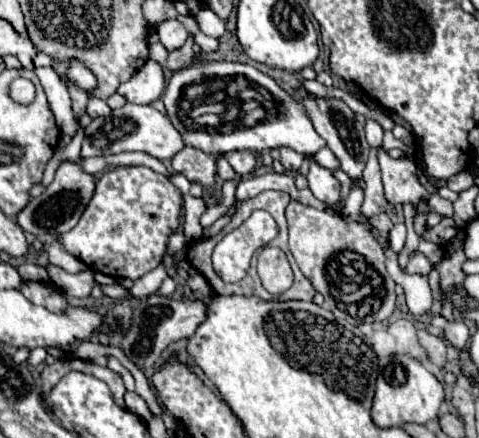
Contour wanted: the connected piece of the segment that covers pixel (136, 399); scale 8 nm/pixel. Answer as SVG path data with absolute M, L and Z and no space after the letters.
M135 392L125 394L125 404L127 404L129 412L137 414L137 416L139 416L139 418L143 418L145 422L149 422L149 420L153 418L153 414L151 414L151 410L149 410L147 402L145 402L145 400L143 400L139 394L135 394Z

